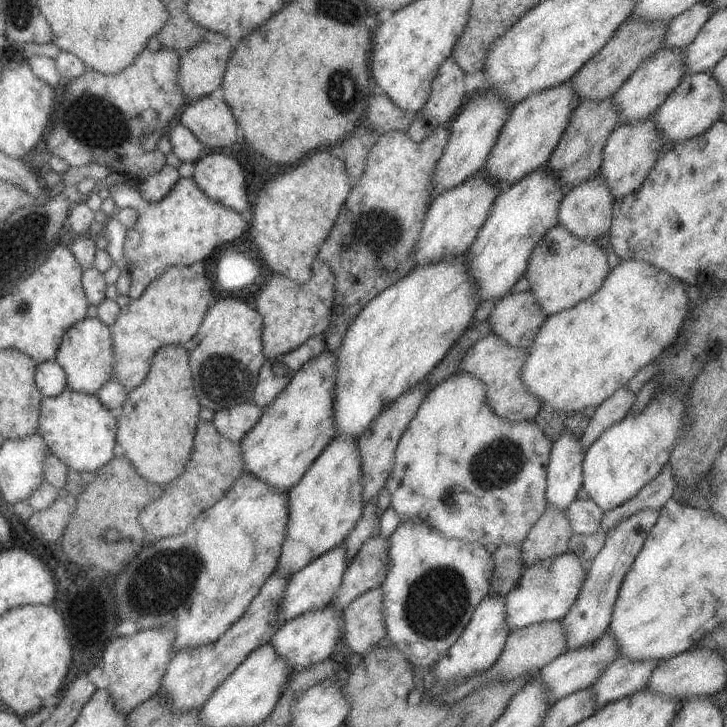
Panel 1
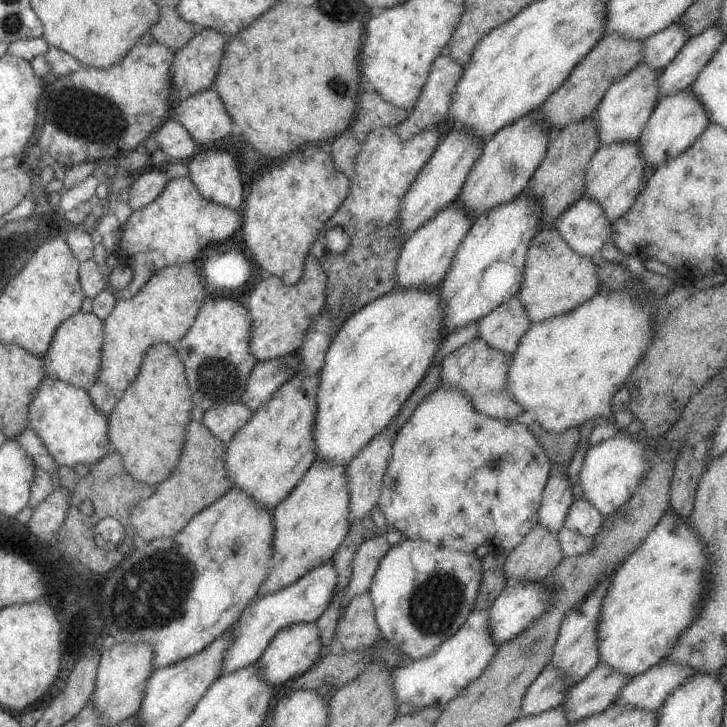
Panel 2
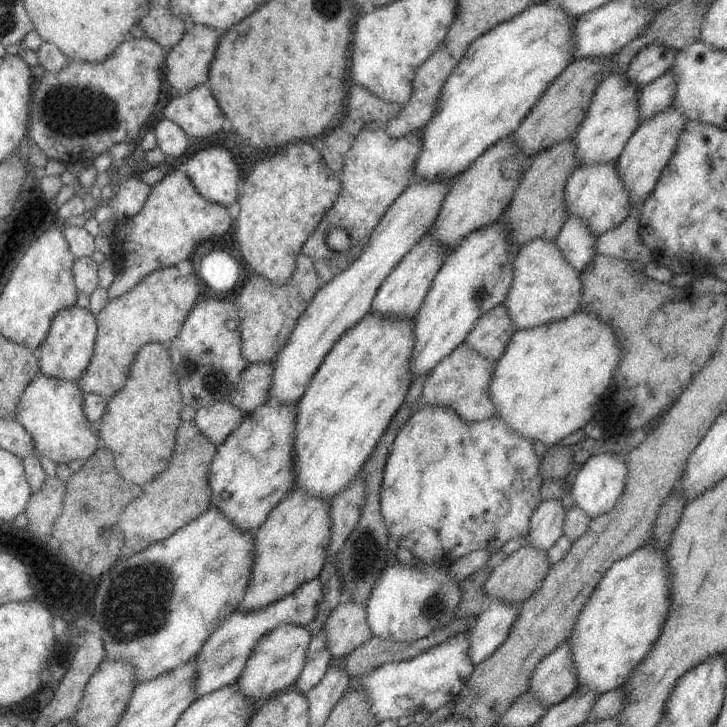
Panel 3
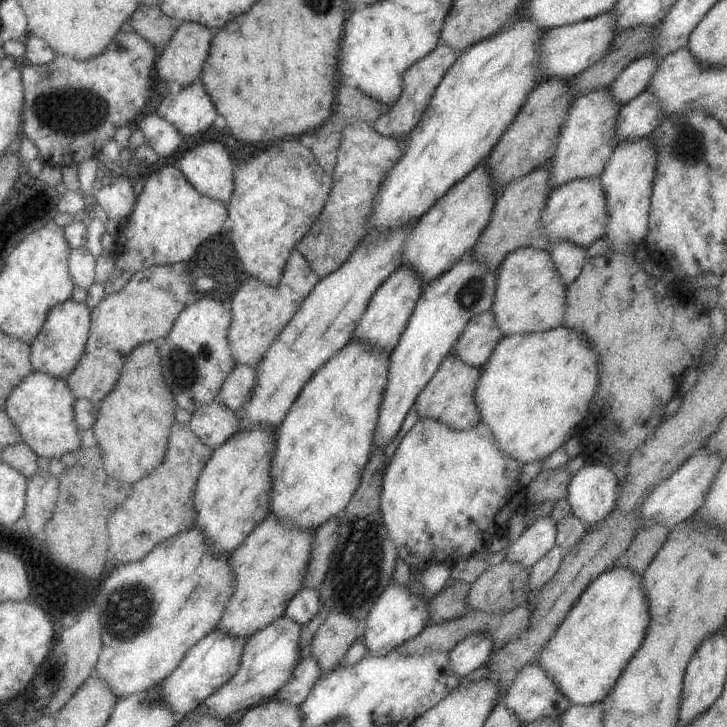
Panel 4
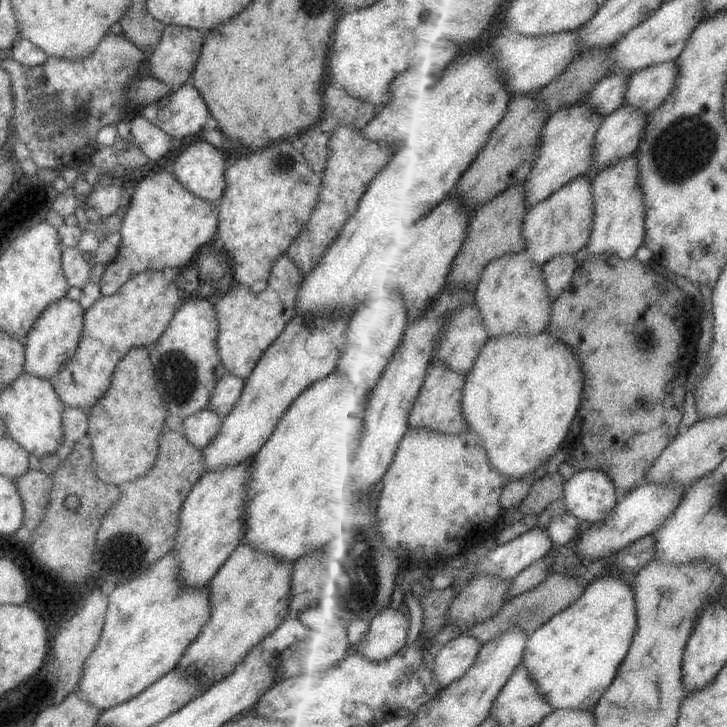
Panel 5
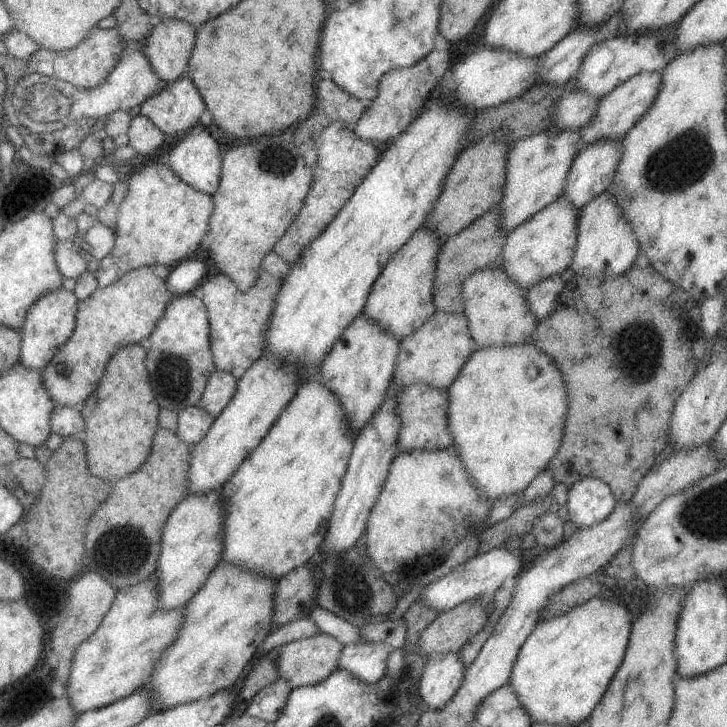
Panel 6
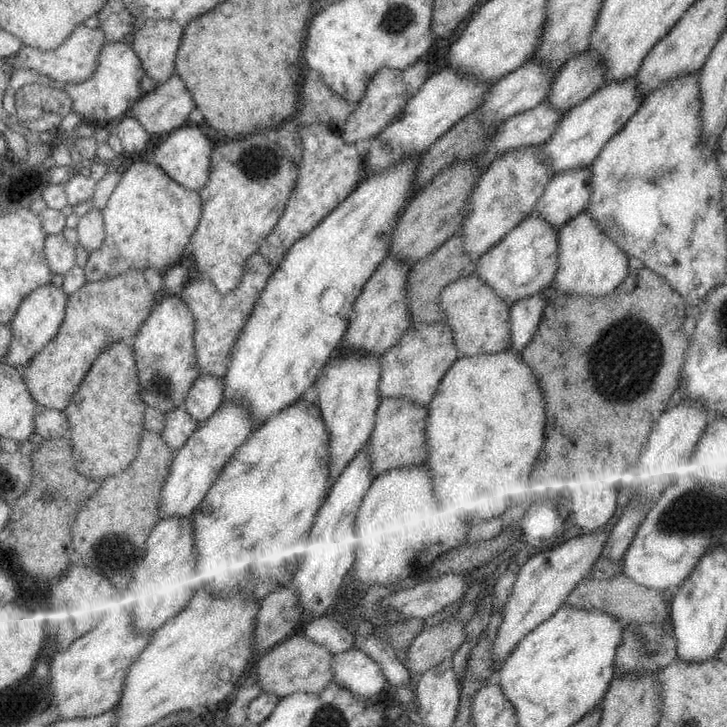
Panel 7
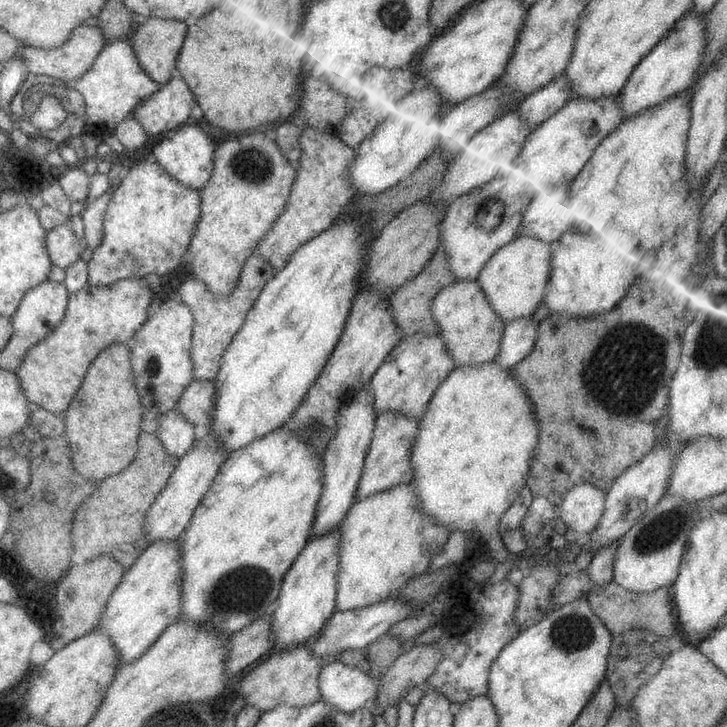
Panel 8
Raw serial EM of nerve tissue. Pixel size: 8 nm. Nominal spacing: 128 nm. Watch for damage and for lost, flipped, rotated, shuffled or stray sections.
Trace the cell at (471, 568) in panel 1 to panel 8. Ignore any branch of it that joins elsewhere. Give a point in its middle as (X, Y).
(346, 689)

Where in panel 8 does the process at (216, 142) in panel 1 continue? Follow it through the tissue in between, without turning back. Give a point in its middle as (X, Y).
(168, 109)

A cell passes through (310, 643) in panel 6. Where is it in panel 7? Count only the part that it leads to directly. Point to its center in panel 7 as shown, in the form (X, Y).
(297, 665)

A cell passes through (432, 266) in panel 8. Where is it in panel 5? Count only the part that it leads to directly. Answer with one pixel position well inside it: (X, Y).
(496, 230)

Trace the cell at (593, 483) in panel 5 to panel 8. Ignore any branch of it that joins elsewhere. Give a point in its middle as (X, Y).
(580, 509)

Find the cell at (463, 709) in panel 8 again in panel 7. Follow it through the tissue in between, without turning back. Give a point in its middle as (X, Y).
(493, 721)

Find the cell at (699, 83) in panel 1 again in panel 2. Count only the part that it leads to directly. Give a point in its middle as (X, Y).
(677, 121)

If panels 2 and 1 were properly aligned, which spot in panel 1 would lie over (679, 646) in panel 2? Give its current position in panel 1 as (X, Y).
(679, 646)

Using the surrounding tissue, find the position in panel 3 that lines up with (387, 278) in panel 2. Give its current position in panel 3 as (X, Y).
(387, 278)

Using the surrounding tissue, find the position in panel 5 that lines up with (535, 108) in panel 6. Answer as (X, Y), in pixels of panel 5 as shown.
(536, 103)

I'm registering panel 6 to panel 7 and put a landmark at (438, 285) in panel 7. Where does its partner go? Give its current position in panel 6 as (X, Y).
(442, 284)

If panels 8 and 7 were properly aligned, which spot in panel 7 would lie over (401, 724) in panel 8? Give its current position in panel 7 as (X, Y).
(401, 721)

